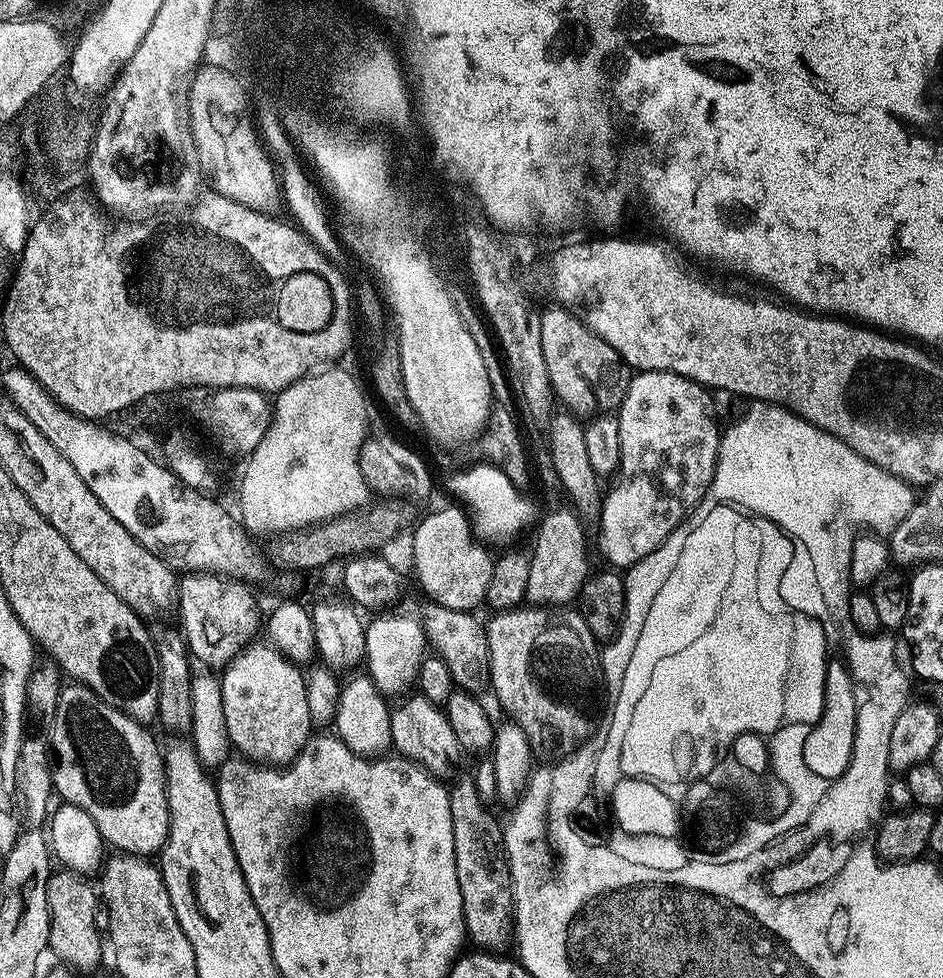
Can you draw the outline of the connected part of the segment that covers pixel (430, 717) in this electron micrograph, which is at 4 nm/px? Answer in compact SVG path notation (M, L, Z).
M408 694L401 700L404 701L397 708L395 705L391 709L391 747L405 760L421 764L433 776L444 778L444 775L451 770L452 764L459 762L460 756L462 757L462 749L458 738L454 738L454 730L451 729L441 705L430 702L419 694Z

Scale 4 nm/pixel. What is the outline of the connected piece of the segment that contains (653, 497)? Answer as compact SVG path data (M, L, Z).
M637 371L628 383L624 401L620 403L618 409L618 415L620 417L620 437L622 438L620 466L616 469L614 479L611 481L611 483L613 482L612 489L609 492L607 489L606 495L603 497L602 503L598 508L598 515L600 514L600 552L612 563L609 565L613 569L627 570L632 565L640 563L641 560L645 560L658 545L664 543L664 539L675 528L681 527L687 521L690 513L708 492L708 488L712 484L712 479L716 473L716 459L720 453L722 428L721 425L716 425L715 418L708 413L712 408L712 400L707 395L711 396L703 384L695 384L690 378L682 378L678 374L668 372Z

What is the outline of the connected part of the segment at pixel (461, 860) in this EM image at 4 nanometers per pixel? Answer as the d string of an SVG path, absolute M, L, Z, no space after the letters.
M474 775L460 776L448 788L450 822L454 826L454 858L458 870L458 890L462 890L462 910L466 936L480 950L504 950L514 936L514 901L512 899L512 875L508 873L508 862L502 847L502 828L488 813L489 805L478 794L474 786Z

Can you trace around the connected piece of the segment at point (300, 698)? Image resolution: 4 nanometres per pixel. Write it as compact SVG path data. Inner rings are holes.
M252 642L223 669L222 706L226 710L226 730L232 747L239 755L269 766L287 766L295 760L314 735L310 718L310 702L306 702L306 676L297 665L271 643Z

